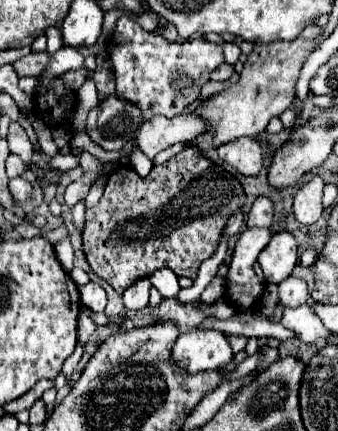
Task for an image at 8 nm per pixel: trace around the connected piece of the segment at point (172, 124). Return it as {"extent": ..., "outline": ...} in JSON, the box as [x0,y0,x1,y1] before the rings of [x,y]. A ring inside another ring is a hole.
{"extent":[135,114,205,158],"outline":[[[179,114],[177,118],[151,118],[147,122],[143,122],[135,134],[135,146],[147,156],[147,158],[155,158],[161,150],[177,144],[177,142],[185,142],[185,140],[193,140],[199,134],[203,134],[205,130],[205,122],[195,118],[197,114]]]}

